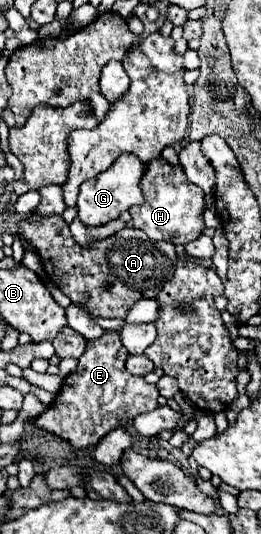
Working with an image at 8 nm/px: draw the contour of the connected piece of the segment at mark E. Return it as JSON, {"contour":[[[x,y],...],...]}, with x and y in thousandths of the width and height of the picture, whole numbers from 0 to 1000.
{"contour":[[[402,622],[372,637],[341,637],[303,685],[249,708],[241,727],[195,753],[195,760],[134,783],[134,801],[226,816],[295,843],[364,835],[425,805],[479,798],[517,779],[602,764],[609,730],[594,719],[563,719],[540,704],[510,704],[479,693],[487,652],[456,640],[448,622]]]}

